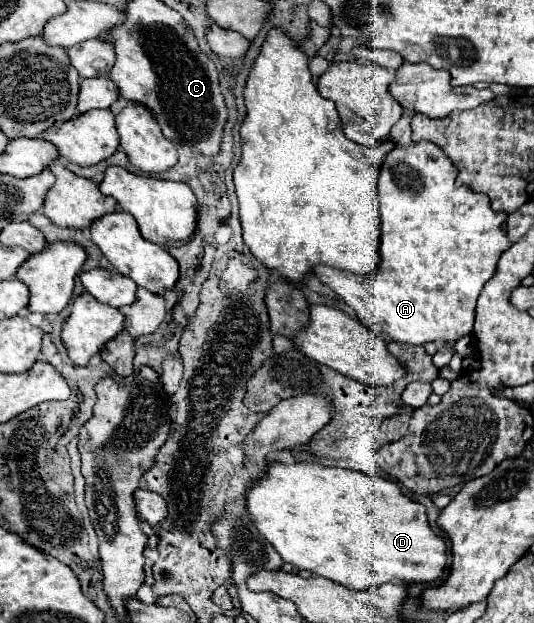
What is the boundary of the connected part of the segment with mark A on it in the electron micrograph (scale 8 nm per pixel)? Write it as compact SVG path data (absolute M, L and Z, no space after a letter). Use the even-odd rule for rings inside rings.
M431 142L397 146L391 150L379 170L379 202L381 202L381 266L377 276L357 276L347 270L317 266L315 276L327 284L343 302L347 302L357 318L375 330L391 336L395 342L427 344L457 342L473 332L475 302L485 282L497 272L499 256L509 250L511 240L501 228L503 212L489 208L485 194L471 188L455 186L457 168L445 152Z

